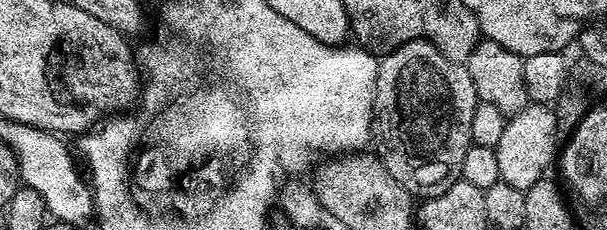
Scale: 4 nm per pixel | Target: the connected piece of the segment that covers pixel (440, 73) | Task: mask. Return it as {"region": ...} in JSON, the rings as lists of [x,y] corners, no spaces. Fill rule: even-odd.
{"region":[[[409,41],[385,54],[378,62],[376,75],[372,145],[378,148],[376,156],[388,175],[415,198],[444,195],[462,176],[464,155],[468,155],[472,143],[472,115],[476,115],[478,103],[476,87],[472,87],[472,75],[468,75],[465,64],[448,59],[431,41]]]}

